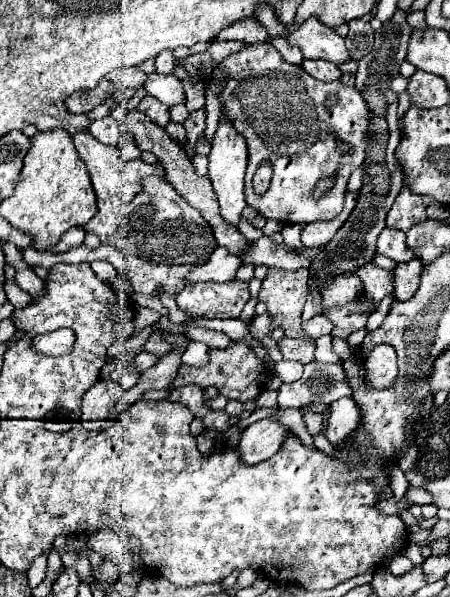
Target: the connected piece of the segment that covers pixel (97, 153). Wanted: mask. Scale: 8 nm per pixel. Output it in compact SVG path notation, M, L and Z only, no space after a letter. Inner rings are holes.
M76 131L72 133L72 141L78 149L80 159L84 159L90 177L93 189L97 198L96 215L92 217L92 221L88 221L84 225L86 231L96 233L102 241L106 241L110 235L114 235L120 229L120 219L118 213L122 213L128 203L134 199L134 195L142 189L142 177L146 175L158 175L164 177L164 169L156 167L156 165L148 165L140 159L132 159L132 161L124 161L120 157L120 149L114 145L102 145L90 131Z

